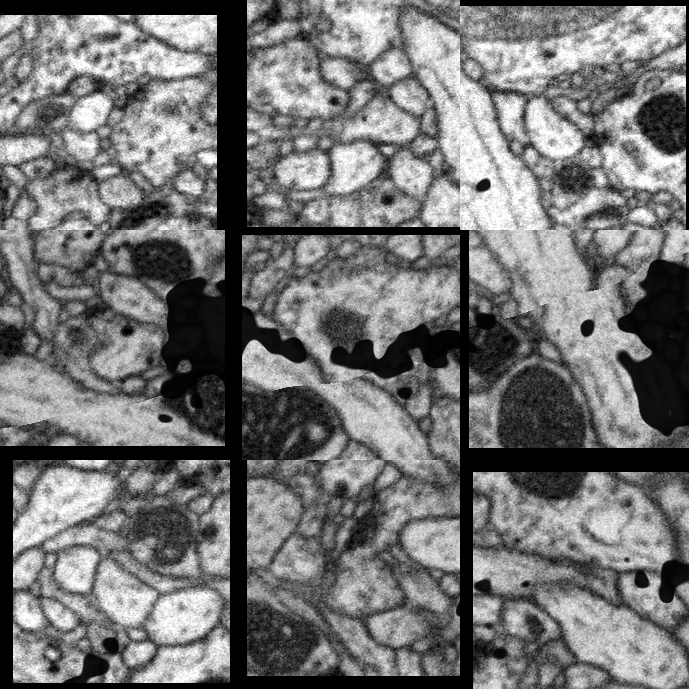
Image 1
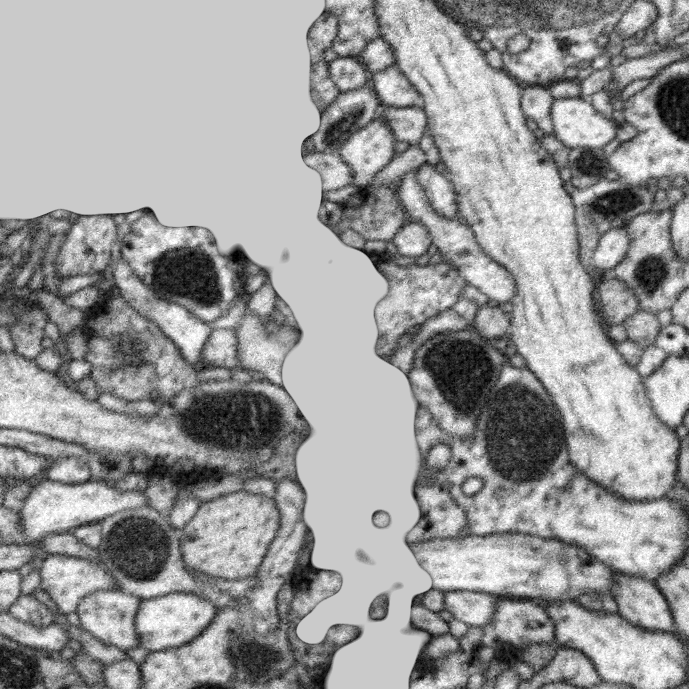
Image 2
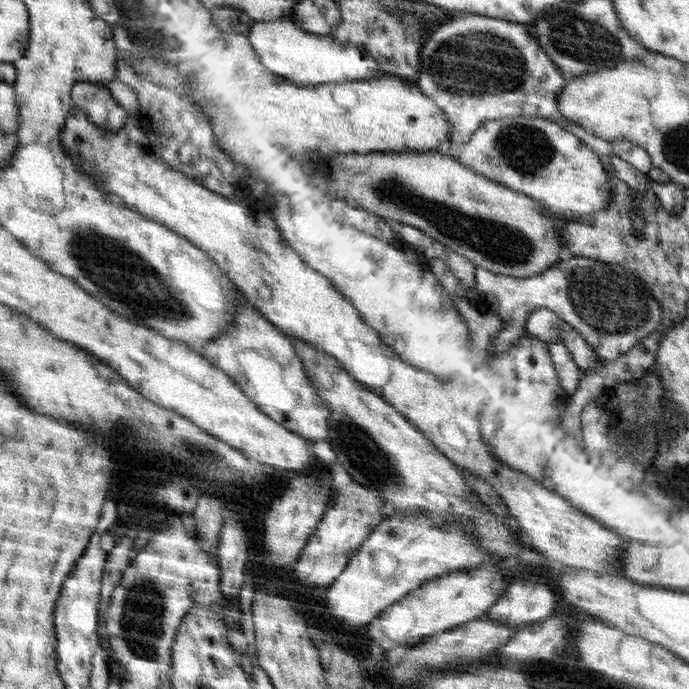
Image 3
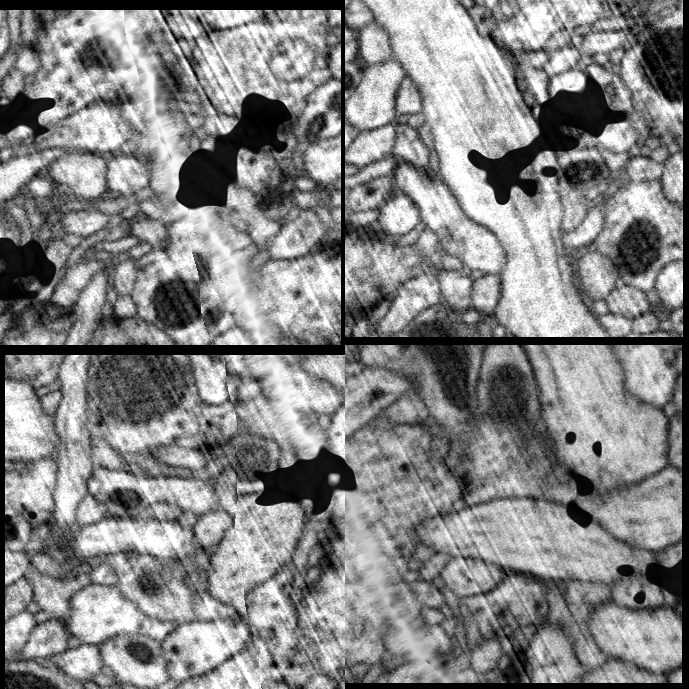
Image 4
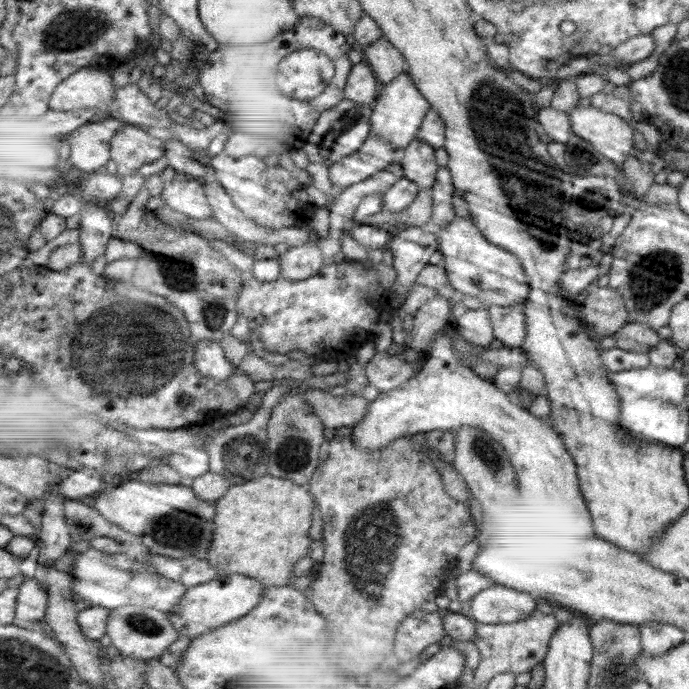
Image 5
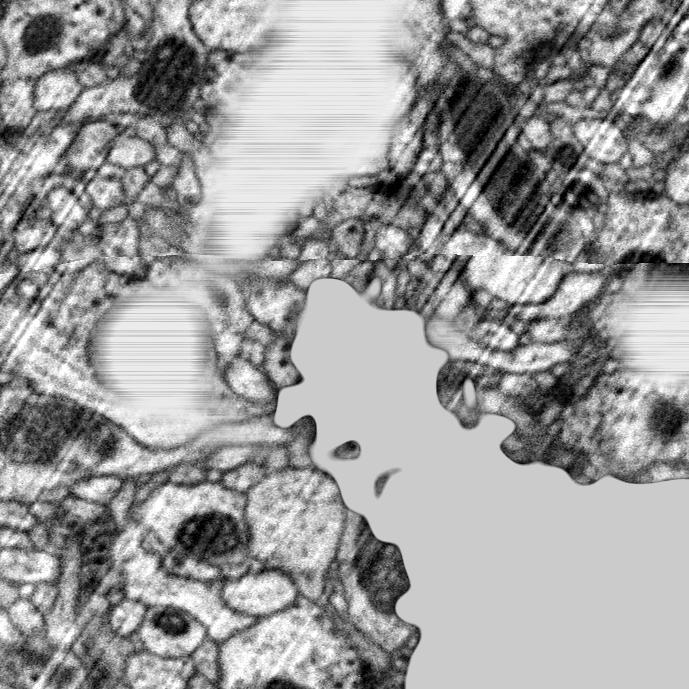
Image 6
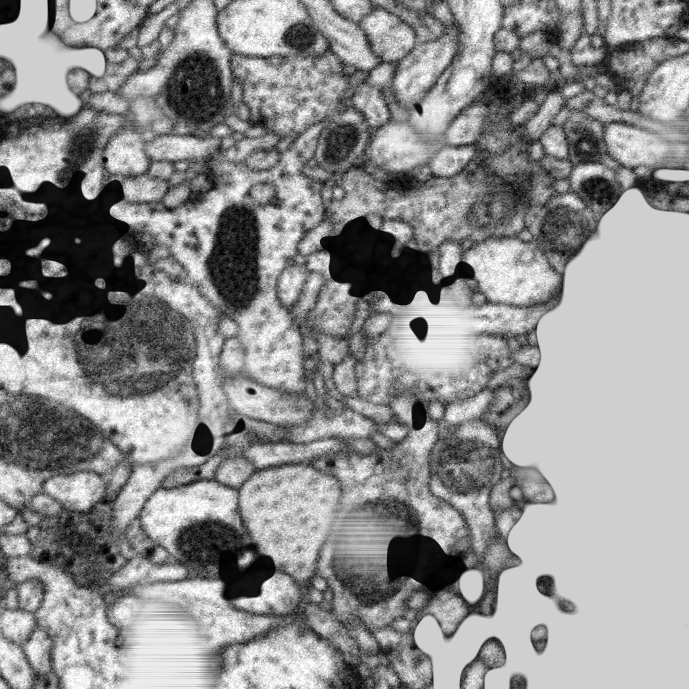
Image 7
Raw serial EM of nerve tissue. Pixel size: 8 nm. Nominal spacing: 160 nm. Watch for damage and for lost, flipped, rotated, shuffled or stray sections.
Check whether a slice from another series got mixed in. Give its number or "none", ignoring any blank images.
3

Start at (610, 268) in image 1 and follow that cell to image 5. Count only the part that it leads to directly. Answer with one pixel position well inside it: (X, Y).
(604, 311)

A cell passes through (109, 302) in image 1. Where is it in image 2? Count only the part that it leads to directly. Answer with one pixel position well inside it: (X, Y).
(190, 334)

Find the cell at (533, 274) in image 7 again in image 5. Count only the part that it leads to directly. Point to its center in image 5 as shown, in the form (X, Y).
(476, 269)

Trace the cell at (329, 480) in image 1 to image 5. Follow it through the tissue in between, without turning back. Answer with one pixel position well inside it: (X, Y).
(446, 395)

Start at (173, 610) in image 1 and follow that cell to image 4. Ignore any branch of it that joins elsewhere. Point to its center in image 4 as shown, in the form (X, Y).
(195, 648)

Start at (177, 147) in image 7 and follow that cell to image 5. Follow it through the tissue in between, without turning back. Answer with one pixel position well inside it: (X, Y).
(132, 148)

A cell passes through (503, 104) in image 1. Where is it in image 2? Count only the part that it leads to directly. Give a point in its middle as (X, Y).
(535, 101)

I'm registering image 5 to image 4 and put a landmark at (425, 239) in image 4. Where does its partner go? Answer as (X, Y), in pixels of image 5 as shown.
(439, 270)

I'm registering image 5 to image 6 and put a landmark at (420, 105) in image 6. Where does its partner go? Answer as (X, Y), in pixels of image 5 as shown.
(438, 104)

